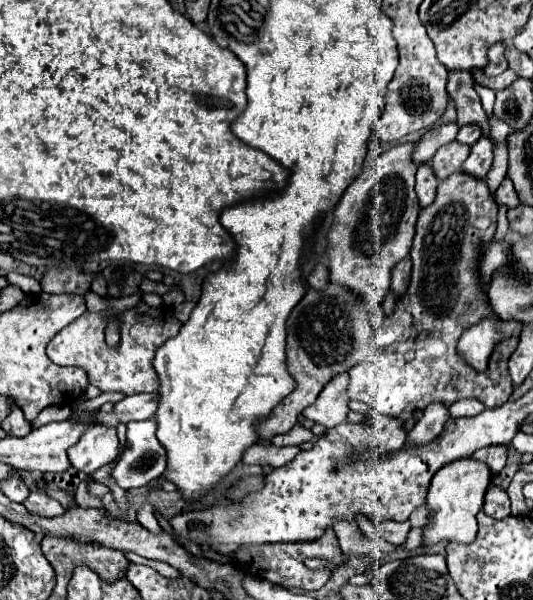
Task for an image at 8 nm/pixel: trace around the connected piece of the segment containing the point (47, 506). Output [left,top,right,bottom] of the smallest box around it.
[24,493,66,517]

